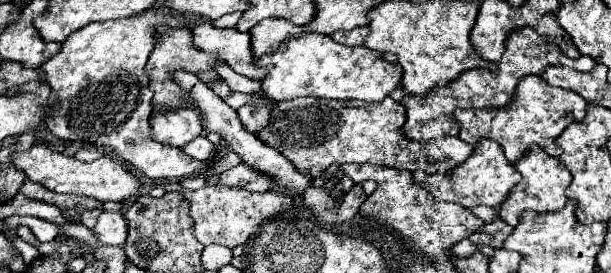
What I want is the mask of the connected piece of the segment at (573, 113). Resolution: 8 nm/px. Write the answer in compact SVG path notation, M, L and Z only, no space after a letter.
M530 74L518 82L510 104L504 108L456 110L456 122L460 124L458 138L468 144L476 144L480 138L496 140L502 146L508 162L512 164L518 158L522 158L522 154L528 152L530 144L538 144L548 156L560 156L556 138L570 122L574 120L580 122L584 118L584 112L586 112L586 100L582 96L578 96L576 92L548 86L542 78Z

